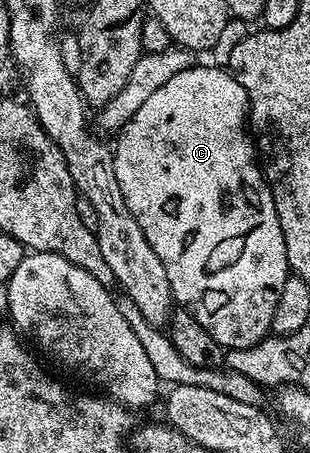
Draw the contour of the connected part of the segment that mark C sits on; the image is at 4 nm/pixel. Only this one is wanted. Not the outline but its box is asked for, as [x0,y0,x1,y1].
[113,65,289,351]

